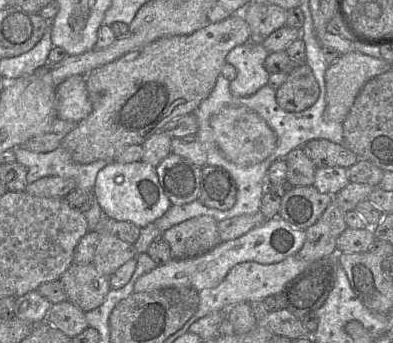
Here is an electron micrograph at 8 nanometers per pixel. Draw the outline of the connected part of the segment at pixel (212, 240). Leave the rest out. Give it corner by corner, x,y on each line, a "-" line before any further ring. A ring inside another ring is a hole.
198,216
179,223
163,232
161,238
169,244
172,256
176,259
197,257
221,242
218,222
210,216

